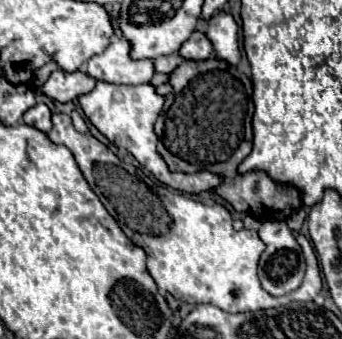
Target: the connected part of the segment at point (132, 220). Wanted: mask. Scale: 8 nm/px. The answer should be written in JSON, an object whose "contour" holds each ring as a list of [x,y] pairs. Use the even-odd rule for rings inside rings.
{"contour":[[[53,114],[53,132],[49,132],[49,138],[55,144],[65,144],[73,152],[83,176],[109,214],[119,222],[127,238],[147,252],[147,270],[155,284],[161,290],[167,290],[173,298],[187,304],[213,304],[225,312],[255,312],[279,308],[289,302],[311,302],[321,294],[323,276],[319,260],[310,239],[303,234],[296,238],[307,265],[303,284],[289,296],[269,296],[261,288],[257,276],[257,264],[265,252],[265,242],[255,230],[233,230],[233,216],[223,204],[207,206],[184,193],[169,194],[153,174],[121,162],[93,134],[77,132],[67,114]],[[163,232],[167,234],[161,236]]]}

